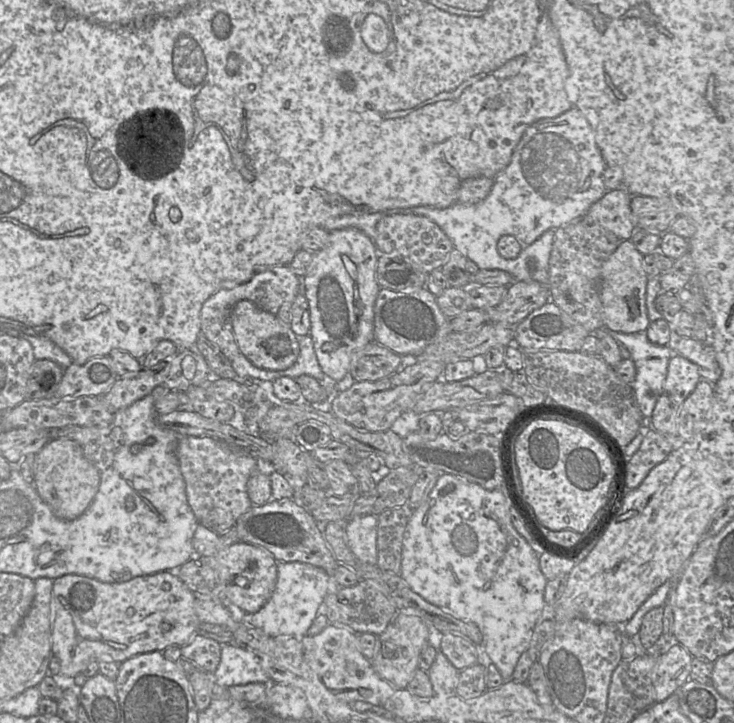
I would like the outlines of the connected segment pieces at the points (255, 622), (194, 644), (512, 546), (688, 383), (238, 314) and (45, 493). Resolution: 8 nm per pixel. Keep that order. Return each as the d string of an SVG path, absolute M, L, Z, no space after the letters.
M278 562L276 586L270 599L258 612L246 613L242 622L271 637L303 637L334 586L333 576L322 568L302 562Z
M197 634L189 644L181 647L181 655L198 669L213 674L220 663L221 650L221 644Z
M450 473L439 475L438 480L423 504L409 517L404 533L400 576L408 586L429 603L440 607L455 618L476 624L482 632L483 658L493 663L499 670L504 682L513 680L513 672L521 654L530 648L534 627L546 616L544 591L547 579L539 567L539 556L514 528L510 518L510 502L503 489L487 490Z
M672 354L662 393L651 416L651 427L655 431L667 437L678 438L680 407L700 380L701 375L697 365L678 354Z
M241 300L232 310L233 333L240 352L255 366L266 370L285 370L299 356L298 336L277 315L260 309L250 300Z
M52 439L36 454L34 486L42 500L62 519L81 516L93 502L100 485L101 472L85 457L81 446L70 439Z

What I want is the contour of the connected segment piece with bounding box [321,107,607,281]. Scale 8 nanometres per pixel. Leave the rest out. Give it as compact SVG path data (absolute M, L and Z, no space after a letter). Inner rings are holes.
M577 107L558 116L541 119L532 124L519 141L509 166L496 178L490 194L476 204L454 203L446 208L418 206L412 208L396 208L382 212L363 212L329 218L322 224L327 231L345 228L357 228L373 241L376 236L378 222L385 215L415 214L435 222L452 242L455 249L481 270L502 270L514 278L514 281L530 281L530 270L527 264L526 246L532 244L544 232L555 230L583 217L588 209L600 200L607 190L603 182L603 173L607 167L604 156L596 142L595 131L587 117ZM503 235L514 236L523 249L514 259L503 258L497 250L497 242Z

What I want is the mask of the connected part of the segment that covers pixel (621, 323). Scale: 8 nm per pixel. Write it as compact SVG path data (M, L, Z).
M624 240L601 268L599 295L603 309L604 328L620 333L644 332L650 325L646 308L648 277L643 269L644 256L630 240Z

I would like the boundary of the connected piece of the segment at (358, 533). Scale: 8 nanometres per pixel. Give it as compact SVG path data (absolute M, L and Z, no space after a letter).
M365 515L347 520L344 523L347 544L352 553L362 562L377 564L378 518Z

